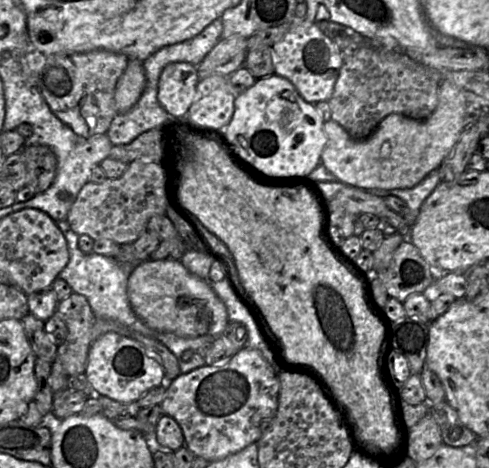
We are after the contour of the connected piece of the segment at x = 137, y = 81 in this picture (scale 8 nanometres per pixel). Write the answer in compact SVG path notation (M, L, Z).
M129 59L124 73L119 78L114 94L117 113L128 112L140 99L146 87L143 62Z

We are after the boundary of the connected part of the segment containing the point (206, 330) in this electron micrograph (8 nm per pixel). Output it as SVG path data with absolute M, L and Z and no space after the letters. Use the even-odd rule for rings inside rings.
M148 259L133 269L127 295L135 314L152 329L189 338L203 335L218 337L229 321L226 307L210 283L214 282L194 275L179 260Z

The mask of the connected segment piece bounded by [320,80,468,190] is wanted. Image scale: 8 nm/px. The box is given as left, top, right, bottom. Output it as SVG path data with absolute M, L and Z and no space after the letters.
M442 80L437 107L424 120L392 113L378 124L368 138L355 140L340 124L330 119L323 125L327 143L320 163L347 186L385 190L412 188L440 167L460 139L466 129L467 105L463 93L449 81Z

